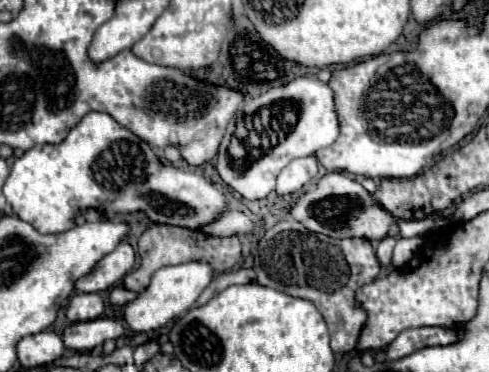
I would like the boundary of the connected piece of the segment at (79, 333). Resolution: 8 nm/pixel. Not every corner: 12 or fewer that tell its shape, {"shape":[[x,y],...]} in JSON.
{"shape":[[107,317],[73,323],[61,333],[65,349],[91,351],[105,339],[131,335]]}

